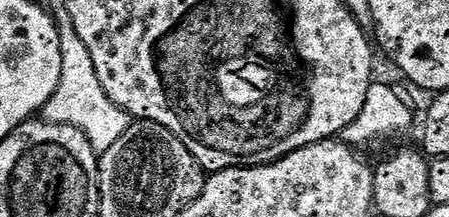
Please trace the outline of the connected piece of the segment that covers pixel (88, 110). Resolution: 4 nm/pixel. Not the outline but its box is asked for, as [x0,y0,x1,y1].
[43,17,131,152]

